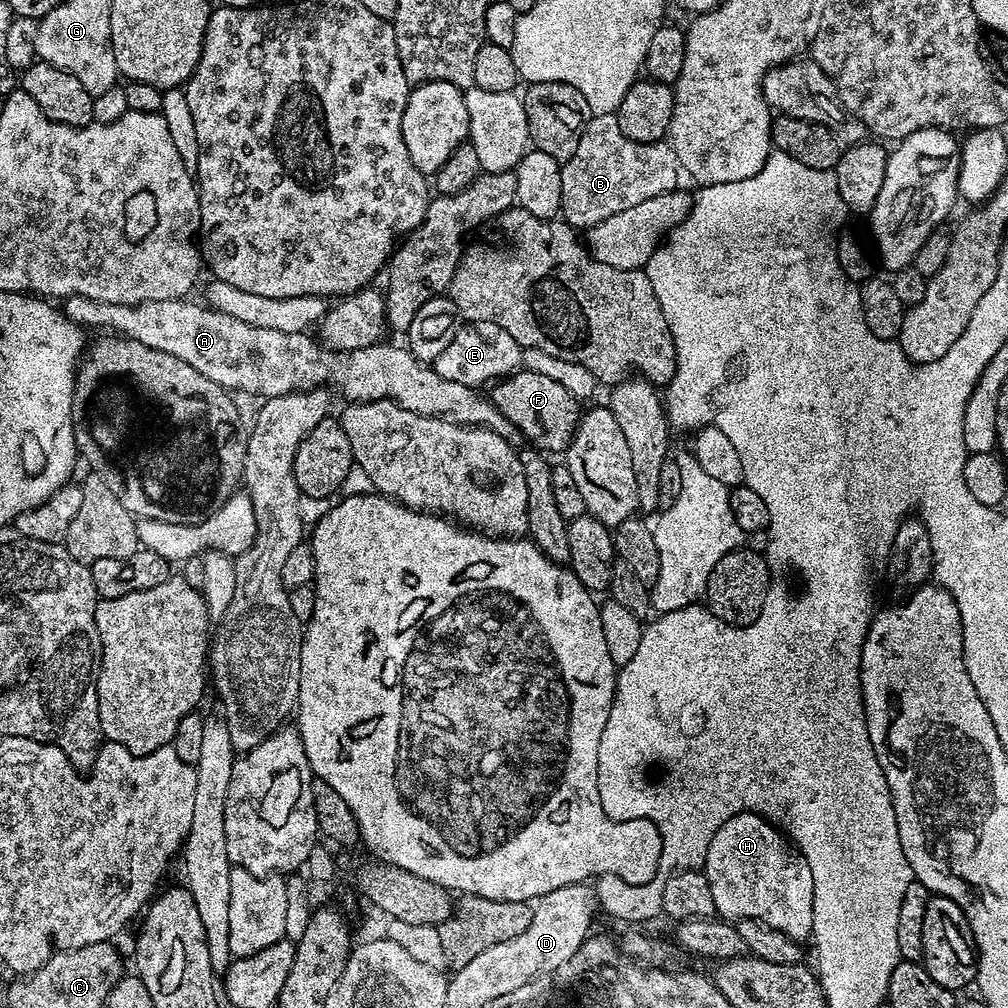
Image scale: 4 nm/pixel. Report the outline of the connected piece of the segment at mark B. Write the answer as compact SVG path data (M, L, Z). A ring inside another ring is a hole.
M615 114L592 116L582 130L578 150L574 150L570 159L563 161L560 211L563 219L573 228L587 230L610 218L610 214L622 214L622 210L630 210L630 206L638 206L638 202L646 202L646 198L673 191L679 176L682 176L682 169L676 163L671 143L659 140L653 144L639 144L622 134L622 126L618 126Z

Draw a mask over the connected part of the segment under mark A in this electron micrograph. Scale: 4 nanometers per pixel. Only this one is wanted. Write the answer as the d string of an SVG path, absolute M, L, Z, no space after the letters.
M70 296L63 301L62 311L67 320L85 330L106 328L102 330L172 354L194 366L218 387L233 393L249 392L252 396L269 398L288 392L316 390L321 386L340 388L348 402L369 404L371 400L391 400L414 414L438 416L453 420L456 424L467 424L470 428L488 428L510 445L521 443L520 432L491 404L487 395L470 386L462 386L462 382L442 378L431 363L414 358L407 347L395 348L392 344L381 342L353 352L333 352L323 343L315 339L312 341L307 331L283 333L280 330L260 329L229 314L213 311L203 303L191 304L190 301L185 298L142 304L111 304Z

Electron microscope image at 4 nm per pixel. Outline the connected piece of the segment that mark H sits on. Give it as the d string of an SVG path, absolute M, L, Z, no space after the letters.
M756 812L736 814L718 826L714 838L710 838L702 871L708 879L717 917L728 922L754 920L792 942L807 941L811 937L814 922L814 878L810 878L810 868L800 853L790 847L789 841Z

